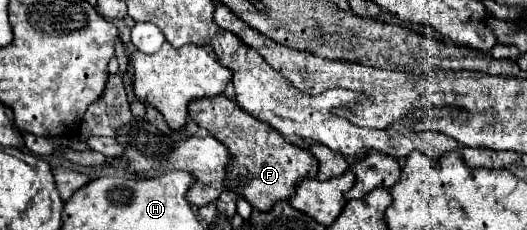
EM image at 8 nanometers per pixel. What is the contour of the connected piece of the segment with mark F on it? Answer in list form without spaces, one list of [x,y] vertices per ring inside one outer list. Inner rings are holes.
[[[226,95],[202,97],[188,105],[190,117],[204,129],[208,129],[230,151],[230,165],[226,169],[226,187],[242,195],[258,211],[268,211],[276,201],[290,199],[306,177],[314,179],[318,171],[316,157],[288,143],[274,127],[250,117]]]

